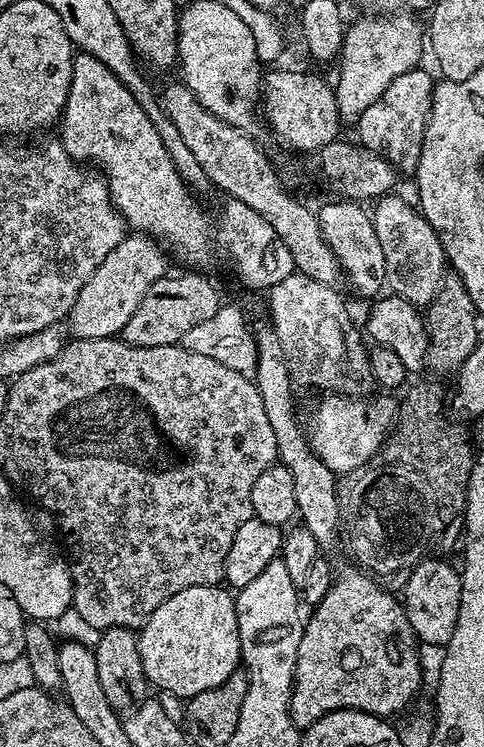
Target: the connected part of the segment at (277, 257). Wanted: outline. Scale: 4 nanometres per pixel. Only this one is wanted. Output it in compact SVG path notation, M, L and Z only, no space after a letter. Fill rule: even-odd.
M229 199L226 204L228 205L220 216L220 229L216 232L216 240L220 243L221 250L228 252L228 260L232 263L237 278L246 287L261 290L274 287L282 282L282 278L290 278L296 271L294 260L270 223L240 201Z

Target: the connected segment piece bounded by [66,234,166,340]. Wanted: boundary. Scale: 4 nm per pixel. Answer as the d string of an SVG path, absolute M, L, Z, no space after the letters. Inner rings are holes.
M143 234L125 235L124 240L118 242L118 246L114 246L114 250L110 250L110 254L106 254L106 258L102 258L98 270L94 270L94 274L90 274L86 286L82 286L82 290L78 290L78 298L66 317L67 331L78 340L97 340L98 338L111 340L119 337L123 333L126 322L130 322L130 314L134 314L134 310L138 310L138 302L142 302L142 298L146 298L146 290L150 290L150 286L154 286L154 282L158 282L165 276L163 255L165 256L165 253L162 251L161 245L153 237Z

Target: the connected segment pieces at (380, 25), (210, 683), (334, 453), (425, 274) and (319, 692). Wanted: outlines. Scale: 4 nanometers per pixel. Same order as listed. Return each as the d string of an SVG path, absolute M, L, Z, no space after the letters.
M409 13L378 14L352 23L345 29L339 50L338 82L335 81L336 101L343 123L357 125L368 106L382 96L394 79L417 67L421 61L422 48L426 46L423 25Z
M190 586L190 590L178 590L174 598L166 598L154 614L139 629L142 666L149 685L160 692L169 692L181 698L197 696L214 686L222 686L241 667L240 639L238 638L238 614L233 593L227 587Z
M332 394L327 397L329 400L324 400L321 402L320 409L317 410L316 417L314 417L312 420L312 432L310 428L310 443L312 445L312 449L314 450L314 454L316 455L316 457L319 460L321 460L322 463L324 463L324 465L326 465L327 468L330 469L332 472L335 472L337 474L343 474L349 472L350 470L354 470L358 466L362 466L366 462L370 462L370 458L374 458L374 454L376 453L376 451L378 451L378 449L382 447L384 441L388 439L390 433L393 431L394 425L398 419L397 401L395 399L392 401L391 398L388 397L391 395L388 394L380 394L380 395L384 396L378 397L377 400L372 400L373 398L363 400L360 398L349 398L347 396L342 396L339 394Z
M396 194L379 197L374 207L370 215L374 222L374 234L378 234L382 255L386 257L387 291L418 309L427 309L439 294L446 275L446 257L438 234L420 211L413 205L411 208L406 201L399 200Z
M347 566L335 573L330 590L326 594L326 598L322 598L320 604L315 605L311 609L312 617L309 615L304 621L304 633L302 634L302 642L298 642L298 662L296 663L296 673L294 674L294 682L292 683L292 697L290 698L290 718L295 722L296 727L303 730L311 726L314 722L318 722L318 718L322 718L326 714L330 714L334 710L362 710L366 714L374 714L385 718L393 718L399 712L404 712L412 704L412 699L419 694L422 689L422 681L424 675L420 669L420 644L416 639L416 634L406 614L404 613L404 605L399 599L396 600L391 591L385 590L376 583L366 572L355 566Z

